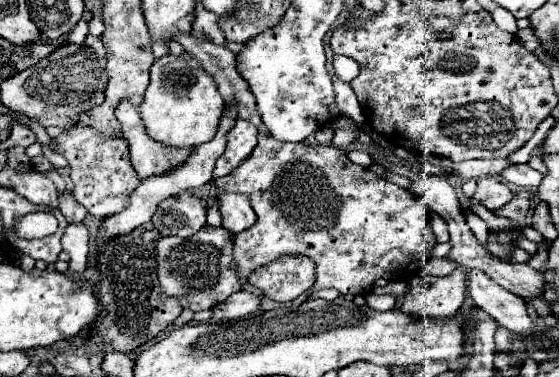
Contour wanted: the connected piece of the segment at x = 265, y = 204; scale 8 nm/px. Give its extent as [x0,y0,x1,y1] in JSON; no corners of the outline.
[176,33,436,305]

